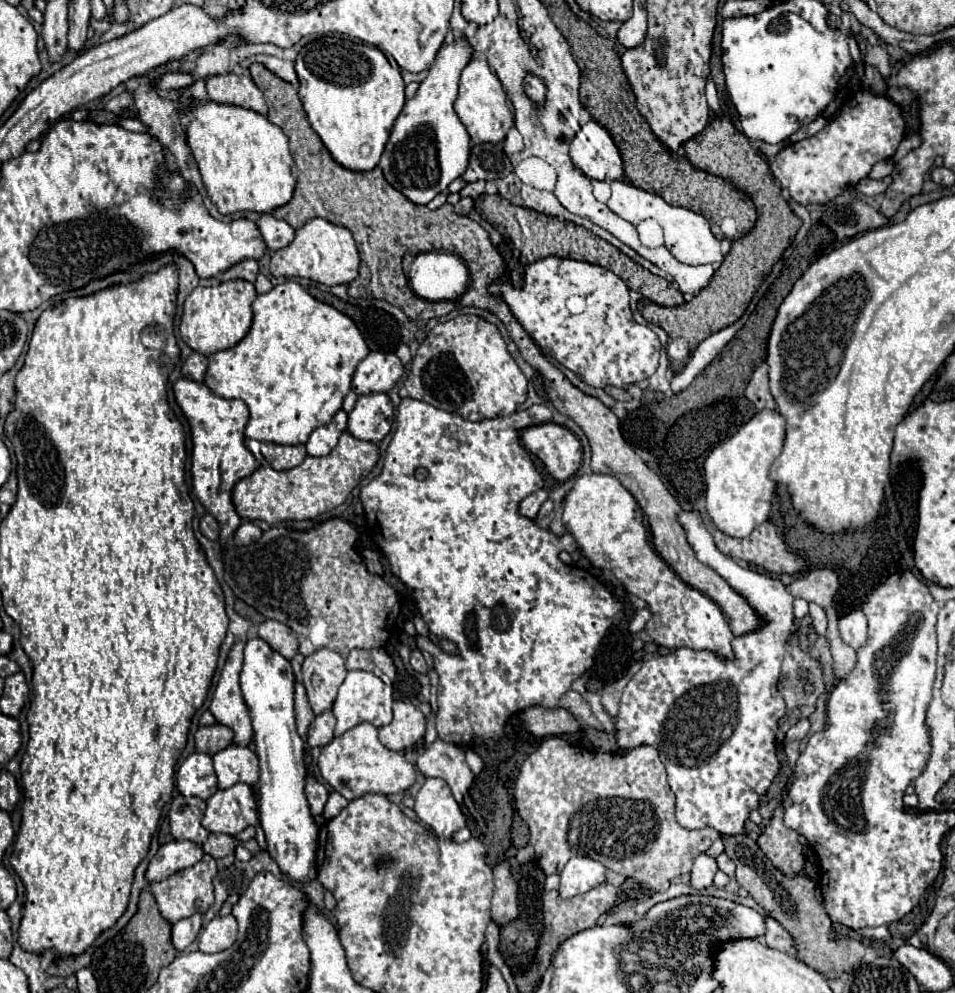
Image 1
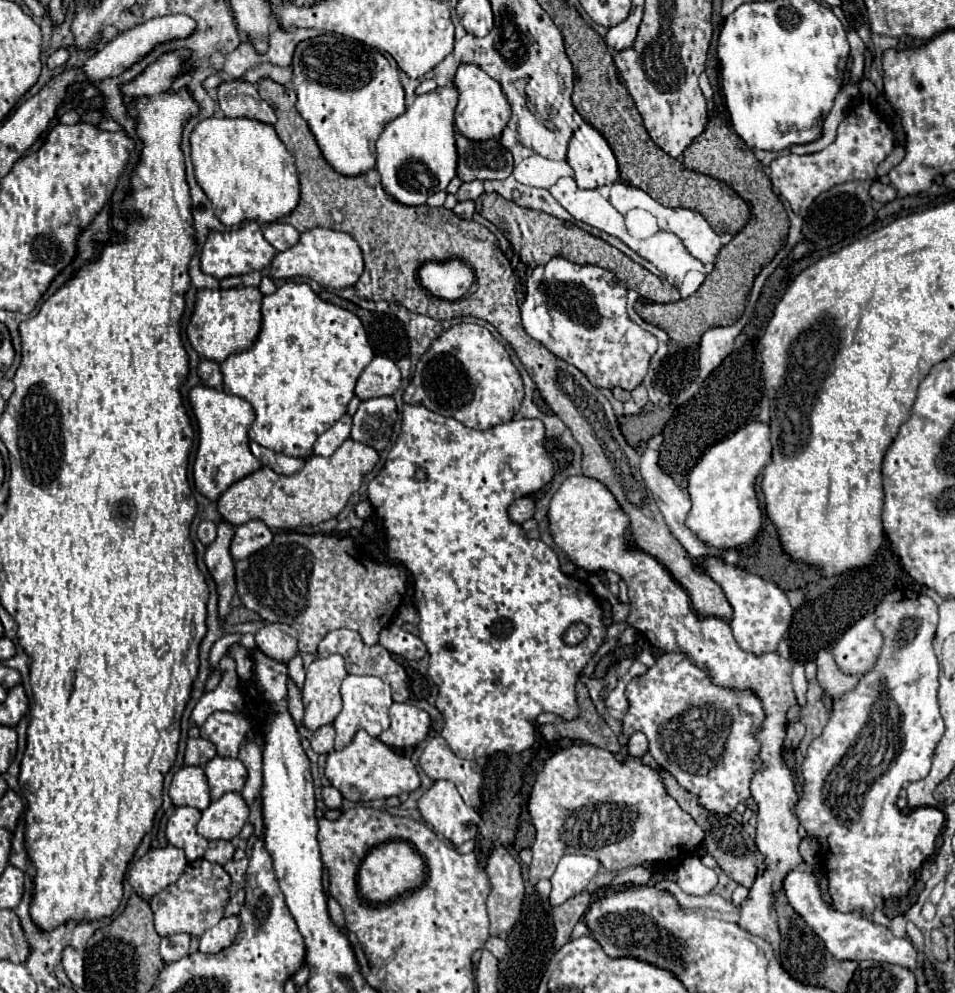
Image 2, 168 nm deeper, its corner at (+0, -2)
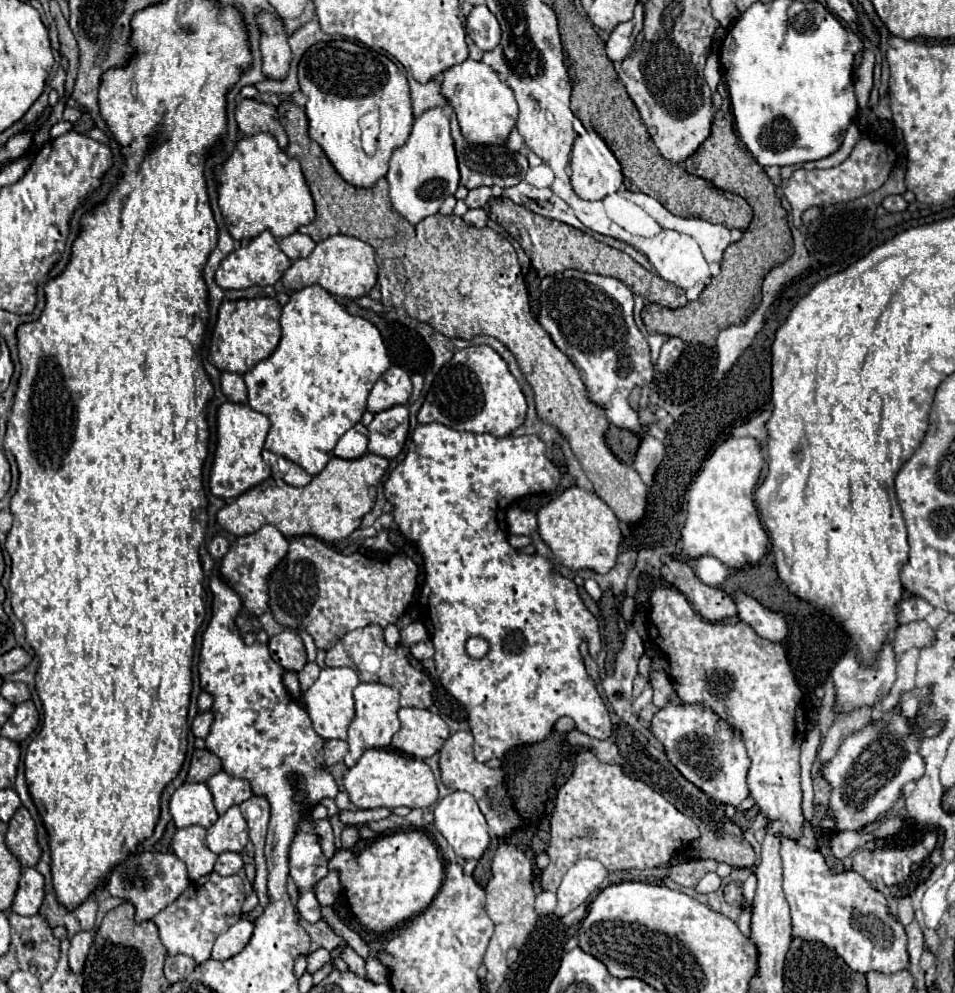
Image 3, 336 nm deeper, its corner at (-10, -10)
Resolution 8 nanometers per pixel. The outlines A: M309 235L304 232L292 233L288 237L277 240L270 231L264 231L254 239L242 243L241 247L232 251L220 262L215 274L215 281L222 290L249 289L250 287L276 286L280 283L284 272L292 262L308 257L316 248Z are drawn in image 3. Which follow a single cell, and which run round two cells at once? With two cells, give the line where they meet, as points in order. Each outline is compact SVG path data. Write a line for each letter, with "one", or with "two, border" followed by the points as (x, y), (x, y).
A: two, border (278, 240), (279, 248), (293, 261)

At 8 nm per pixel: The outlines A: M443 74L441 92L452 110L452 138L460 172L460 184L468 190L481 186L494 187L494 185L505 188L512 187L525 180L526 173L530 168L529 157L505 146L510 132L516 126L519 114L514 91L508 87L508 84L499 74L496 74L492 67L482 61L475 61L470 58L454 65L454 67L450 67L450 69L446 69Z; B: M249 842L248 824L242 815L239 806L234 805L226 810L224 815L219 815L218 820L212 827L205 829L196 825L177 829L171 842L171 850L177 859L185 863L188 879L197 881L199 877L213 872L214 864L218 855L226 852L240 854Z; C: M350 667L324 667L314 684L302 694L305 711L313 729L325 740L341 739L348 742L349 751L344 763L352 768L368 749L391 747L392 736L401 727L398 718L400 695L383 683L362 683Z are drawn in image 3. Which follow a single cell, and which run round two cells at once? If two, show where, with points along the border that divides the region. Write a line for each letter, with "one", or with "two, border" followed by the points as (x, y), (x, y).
A: two, border (452, 112), (457, 120), (461, 134), (469, 142), (492, 145), (504, 144)
B: two, border (207, 829), (204, 840), (205, 844), (217, 855)
C: two, border (361, 682), (352, 691), (354, 715), (346, 731), (347, 740)

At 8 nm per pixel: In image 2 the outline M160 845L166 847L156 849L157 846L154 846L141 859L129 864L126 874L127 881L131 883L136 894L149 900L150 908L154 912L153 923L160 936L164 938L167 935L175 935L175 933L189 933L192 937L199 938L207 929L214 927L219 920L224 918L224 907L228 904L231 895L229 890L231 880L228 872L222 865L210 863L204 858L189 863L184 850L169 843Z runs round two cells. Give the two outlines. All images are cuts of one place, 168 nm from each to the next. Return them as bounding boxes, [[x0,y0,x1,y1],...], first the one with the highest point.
[[127,843,189,900],[150,858,231,938]]

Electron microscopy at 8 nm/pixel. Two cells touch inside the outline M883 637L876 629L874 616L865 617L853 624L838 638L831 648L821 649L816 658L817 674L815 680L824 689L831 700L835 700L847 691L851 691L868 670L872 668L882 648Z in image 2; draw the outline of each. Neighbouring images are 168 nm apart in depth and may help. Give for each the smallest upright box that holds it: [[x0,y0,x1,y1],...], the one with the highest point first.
[[833,616,883,676],[815,648,860,700]]

